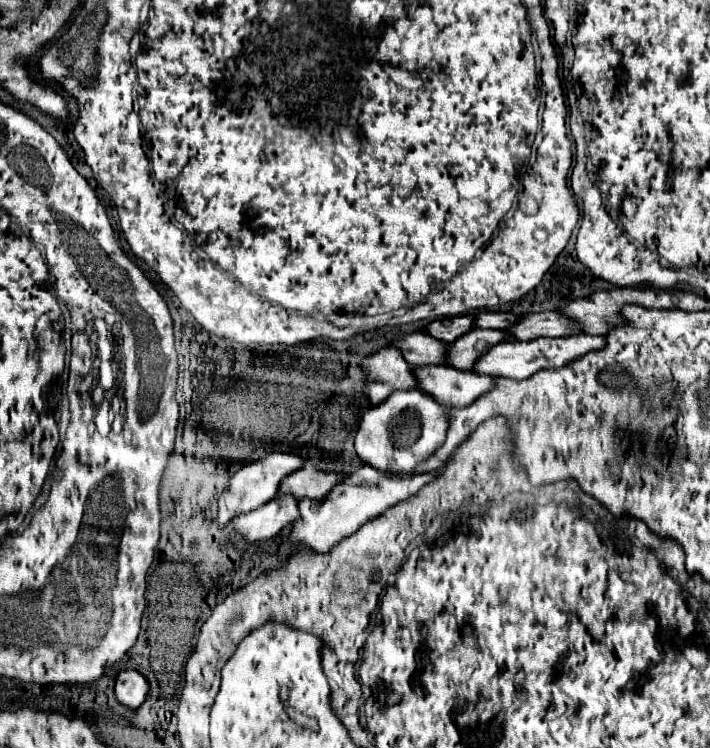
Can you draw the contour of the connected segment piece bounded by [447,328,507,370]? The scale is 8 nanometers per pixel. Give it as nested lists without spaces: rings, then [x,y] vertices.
[[[475,328],[451,344],[449,354],[447,354],[447,364],[461,368],[461,370],[463,368],[471,370],[475,366],[475,362],[479,360],[479,356],[487,354],[491,346],[505,342],[505,340],[507,340],[505,330]]]

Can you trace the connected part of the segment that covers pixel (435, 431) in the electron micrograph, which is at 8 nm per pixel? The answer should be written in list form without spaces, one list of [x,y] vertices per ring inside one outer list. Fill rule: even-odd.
[[[419,388],[393,392],[389,400],[383,400],[383,404],[377,404],[363,412],[355,436],[355,450],[361,462],[367,462],[375,468],[403,474],[413,472],[445,442],[449,416],[451,408],[439,404],[433,396],[419,392]]]

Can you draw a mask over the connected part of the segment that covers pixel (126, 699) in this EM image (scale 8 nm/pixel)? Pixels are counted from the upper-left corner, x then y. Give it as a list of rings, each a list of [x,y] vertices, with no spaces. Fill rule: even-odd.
[[[123,670],[117,674],[115,696],[129,708],[139,708],[149,698],[149,682],[137,670]]]

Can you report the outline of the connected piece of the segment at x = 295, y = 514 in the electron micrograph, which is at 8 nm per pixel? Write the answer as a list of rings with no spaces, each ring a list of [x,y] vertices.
[[[279,494],[275,496],[275,500],[263,504],[263,508],[237,516],[233,526],[241,534],[245,534],[249,542],[259,542],[277,536],[297,518],[299,518],[299,500],[295,500],[295,496]]]

